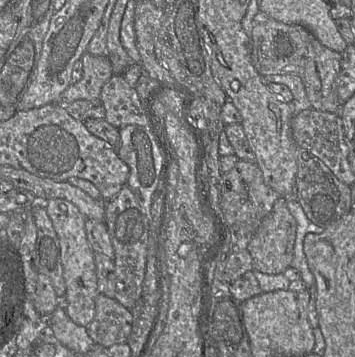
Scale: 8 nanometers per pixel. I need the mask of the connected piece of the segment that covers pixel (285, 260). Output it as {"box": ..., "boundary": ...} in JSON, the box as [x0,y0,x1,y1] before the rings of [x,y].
{"box":[248,197,297,274],"boundary":[[[279,197],[248,244],[254,270],[280,274],[289,268],[296,231],[297,222],[287,207],[287,199]]]}

